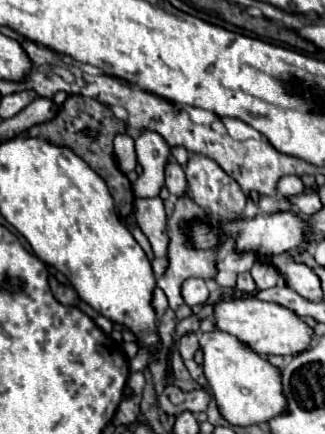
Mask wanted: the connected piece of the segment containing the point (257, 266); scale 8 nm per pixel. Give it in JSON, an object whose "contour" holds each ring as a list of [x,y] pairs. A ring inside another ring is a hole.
{"contour":[[[262,261],[254,263],[254,267],[252,267],[250,273],[252,273],[258,289],[270,289],[270,287],[274,287],[274,285],[278,283],[278,279],[280,279],[276,267],[272,267],[270,263],[262,263]]]}

